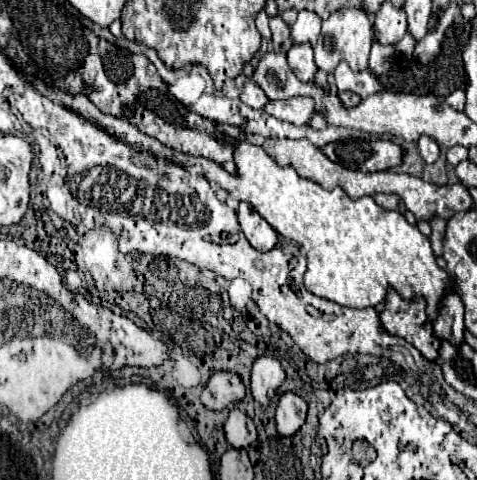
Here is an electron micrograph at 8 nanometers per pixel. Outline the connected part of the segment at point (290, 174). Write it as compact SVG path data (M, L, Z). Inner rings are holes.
M41 84L45 88L49 88L53 94L57 94L57 98L61 100L61 104L65 108L71 108L83 116L89 116L93 118L99 126L105 126L105 128L111 128L113 130L113 138L121 140L123 144L131 146L133 150L137 150L139 154L149 154L153 156L155 160L159 162L171 162L171 164L177 164L177 166L203 166L205 170L205 178L209 182L215 182L219 184L231 198L235 200L241 200L241 202L247 202L253 206L253 210L263 216L283 238L287 240L293 240L297 242L305 252L307 252L307 272L305 272L305 288L319 296L319 298L325 298L325 300L331 300L335 304L341 304L341 306L349 306L349 308L369 308L369 306L377 306L385 300L385 290L389 286L393 286L397 290L397 294L403 298L403 300L411 300L411 298L417 298L417 296L423 296L427 306L429 306L429 318L435 320L437 318L437 306L439 306L439 300L443 298L443 294L447 292L449 288L449 274L445 270L441 270L435 262L435 256L433 256L433 250L429 246L429 238L423 236L419 232L417 226L409 224L405 220L405 216L397 210L385 210L381 206L377 206L373 202L371 196L363 196L363 198L349 198L345 194L345 190L341 186L335 186L333 190L325 190L321 184L313 182L313 180L307 180L307 178L301 178L293 166L279 166L261 146L249 142L245 136L241 138L235 138L237 144L235 144L235 150L233 150L233 156L235 156L235 166L237 166L237 176L229 174L227 170L223 170L217 162L213 160L205 160L205 158L197 158L197 156L191 156L191 154L181 154L181 152L175 152L175 150L169 150L165 148L161 142L157 140L151 140L147 134L139 132L139 128L131 122L131 118L135 116L135 110L129 108L129 106L123 106L123 116L105 116L91 100L89 100L89 94L93 92L91 86L85 86L81 92L77 94L69 94L65 90L59 90L59 88L53 88L53 86L47 86L47 84Z

